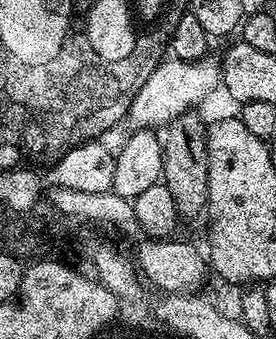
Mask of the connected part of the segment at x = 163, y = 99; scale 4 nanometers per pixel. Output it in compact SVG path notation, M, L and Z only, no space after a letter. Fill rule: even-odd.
M214 55L199 57L197 61L177 61L165 59L160 66L142 83L142 91L134 95L128 108L127 124L132 124L133 130L150 129L164 126L178 115L195 110L214 87L222 84L220 80L220 57Z

